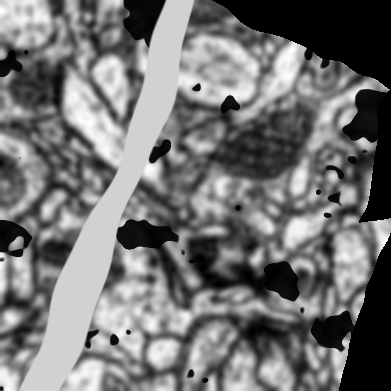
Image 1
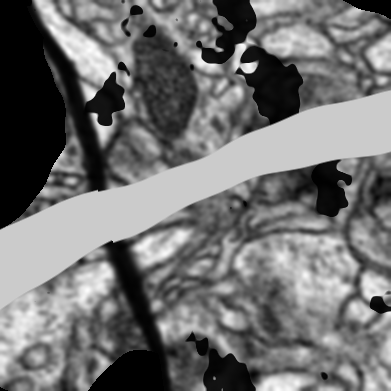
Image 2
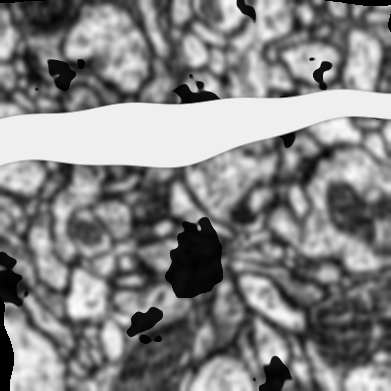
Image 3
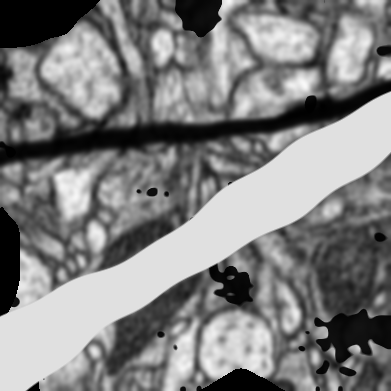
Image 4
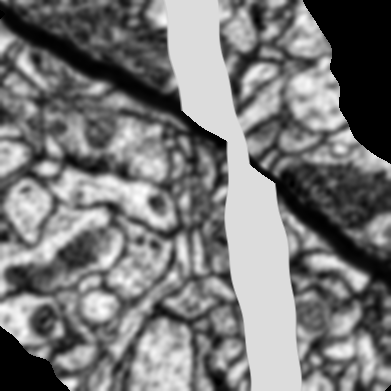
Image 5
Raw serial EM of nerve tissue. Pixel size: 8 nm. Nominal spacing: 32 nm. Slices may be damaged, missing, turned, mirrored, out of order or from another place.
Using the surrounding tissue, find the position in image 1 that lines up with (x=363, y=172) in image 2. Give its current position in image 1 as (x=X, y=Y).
(x=279, y=316)

